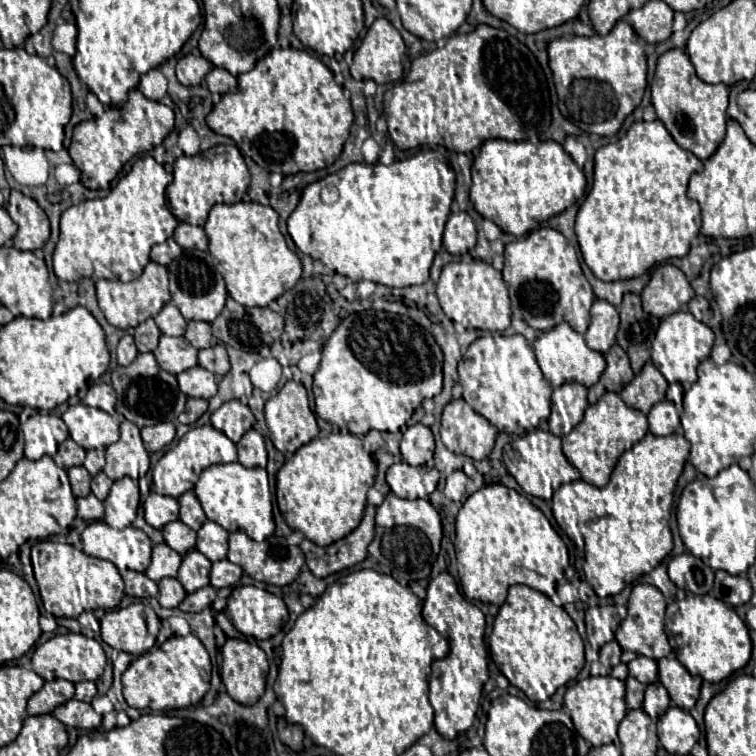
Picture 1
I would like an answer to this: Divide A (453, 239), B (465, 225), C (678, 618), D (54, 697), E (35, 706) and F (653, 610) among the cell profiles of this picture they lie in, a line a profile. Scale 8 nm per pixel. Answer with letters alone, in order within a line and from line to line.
A B
C
D E
F

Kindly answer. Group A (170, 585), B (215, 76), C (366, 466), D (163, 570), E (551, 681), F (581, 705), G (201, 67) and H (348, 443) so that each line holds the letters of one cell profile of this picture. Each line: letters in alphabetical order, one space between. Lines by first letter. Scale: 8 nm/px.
A
B
C H
D
E
F
G

